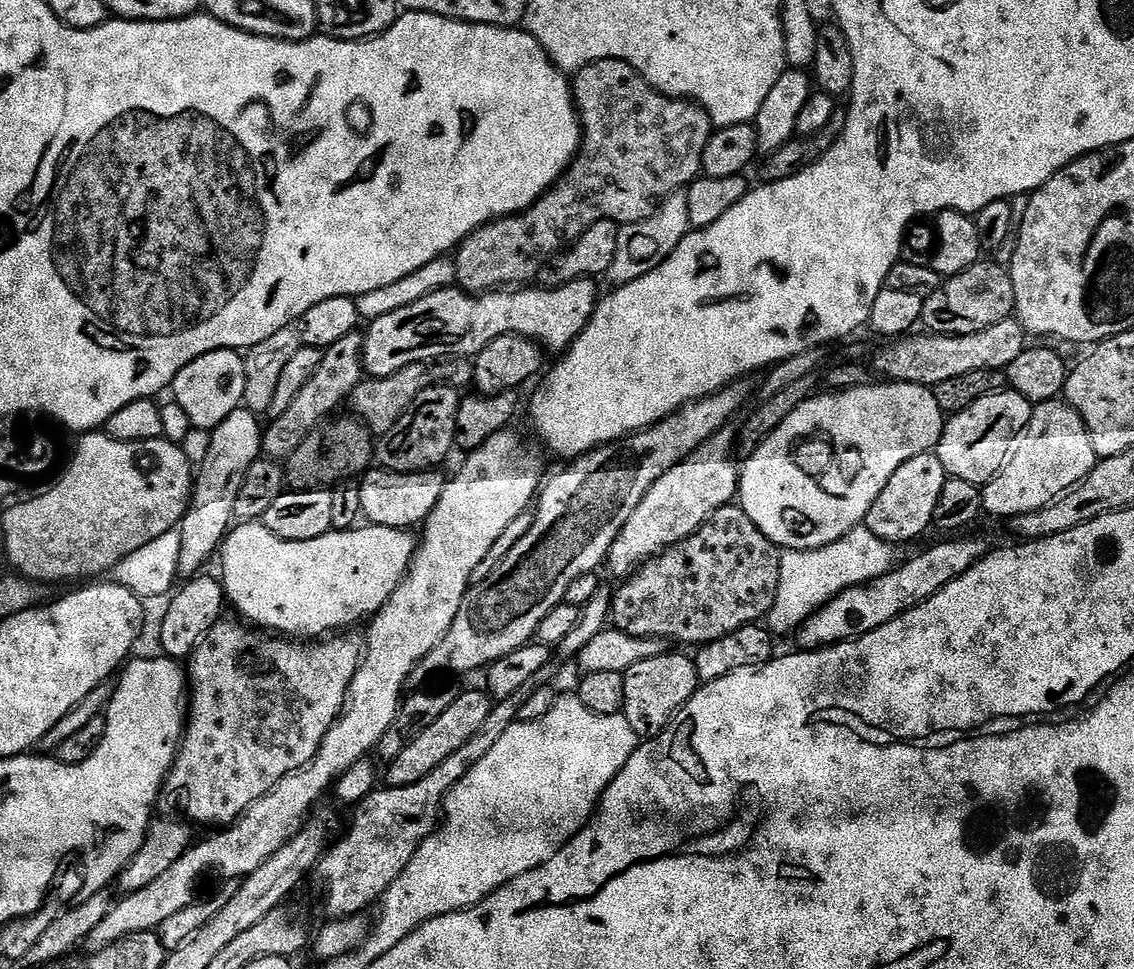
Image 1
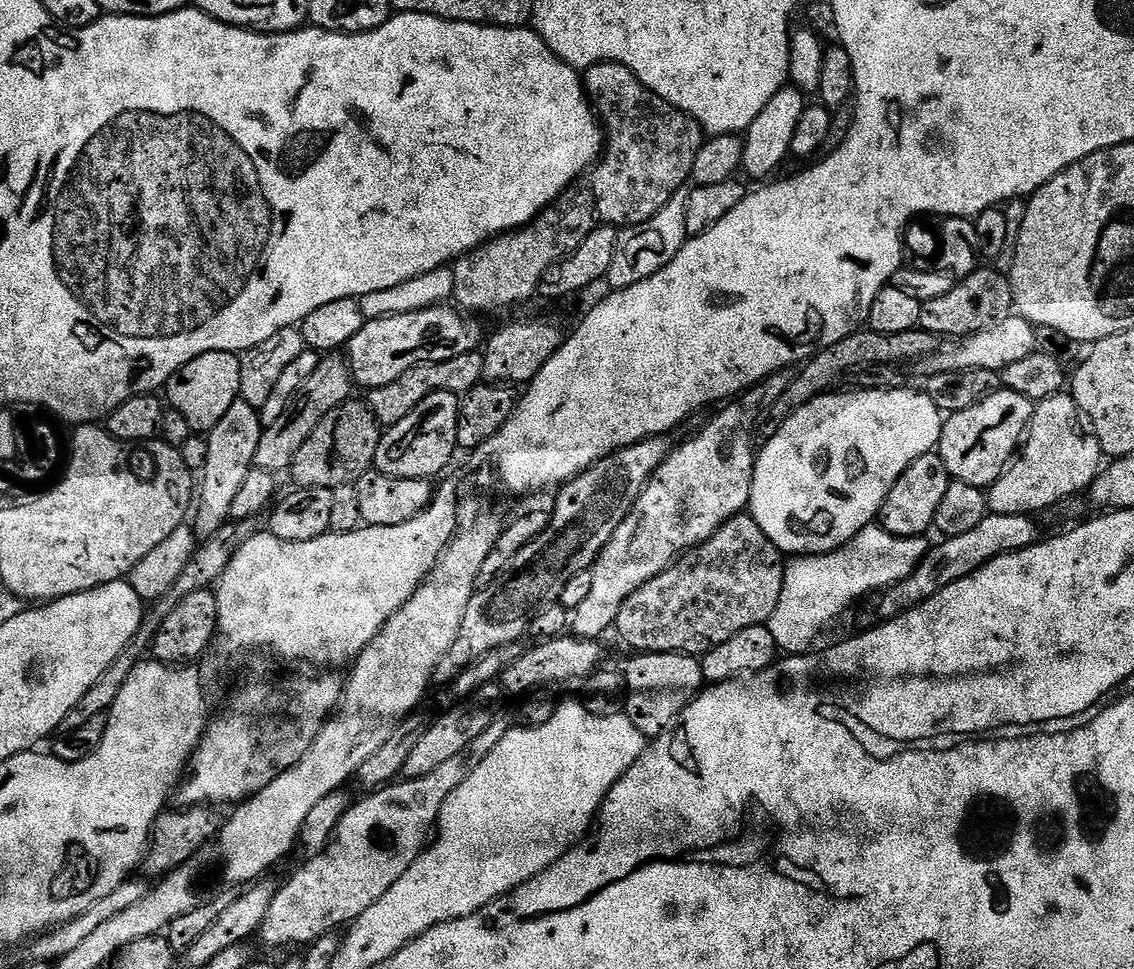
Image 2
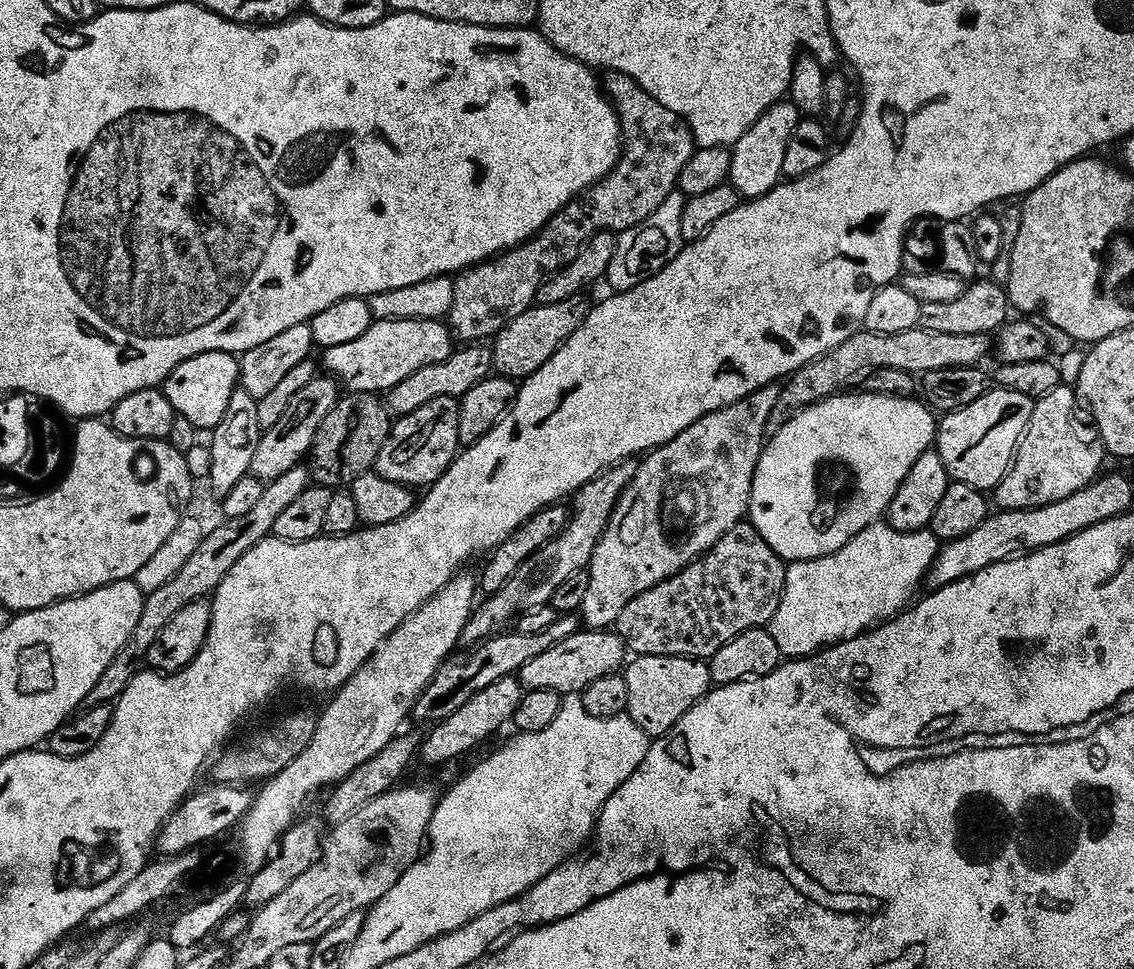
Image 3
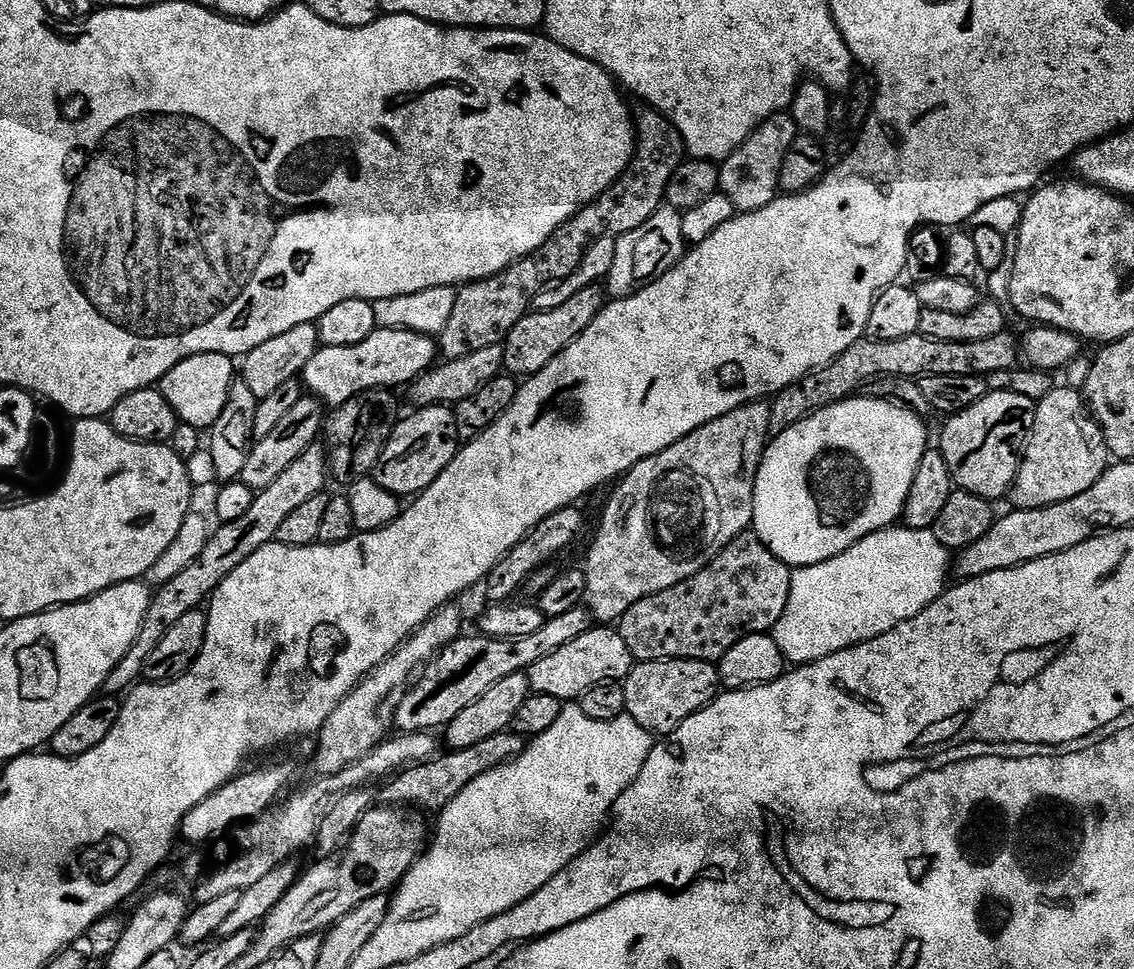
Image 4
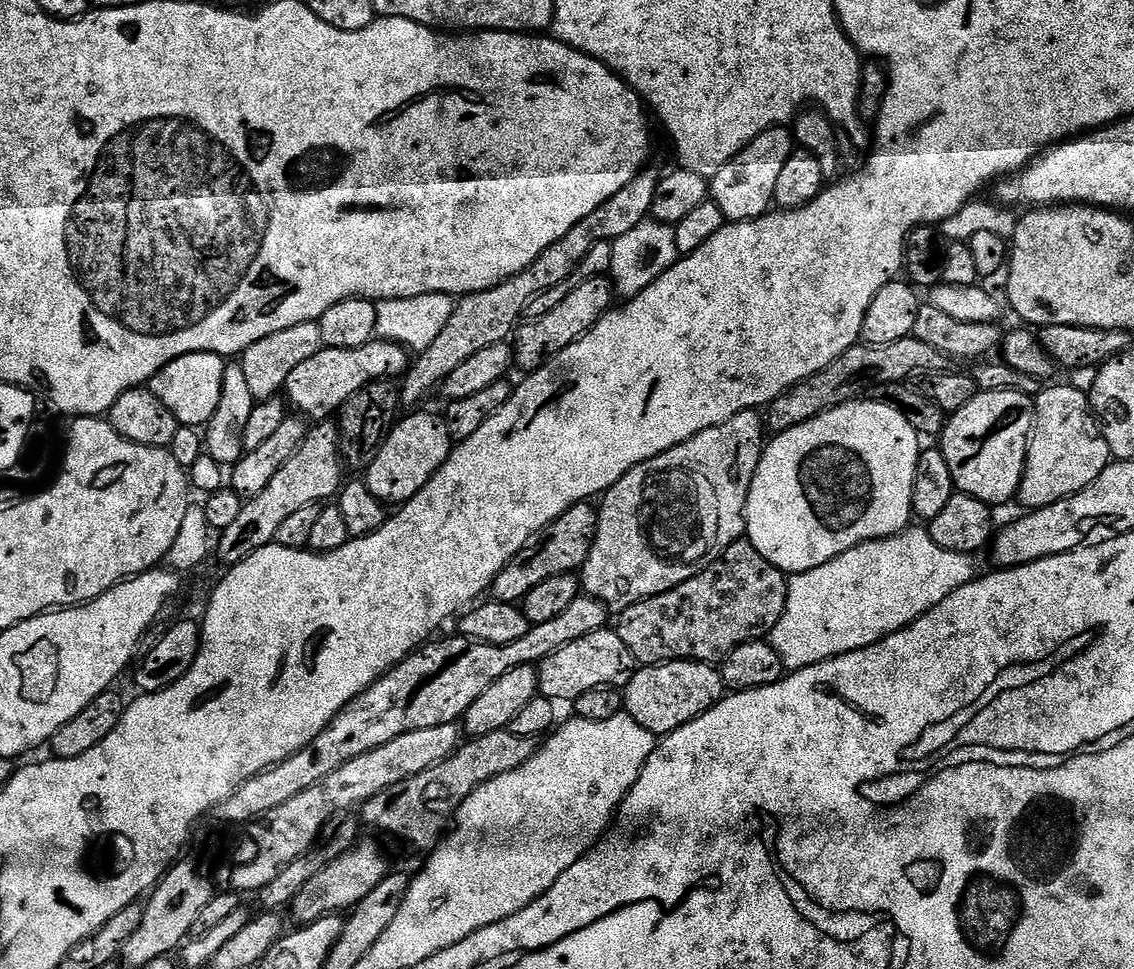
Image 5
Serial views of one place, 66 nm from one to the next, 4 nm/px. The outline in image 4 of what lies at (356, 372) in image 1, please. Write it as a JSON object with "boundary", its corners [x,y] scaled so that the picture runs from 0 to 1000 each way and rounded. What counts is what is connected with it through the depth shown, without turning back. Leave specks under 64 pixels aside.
{"boundary":[[[274,407],[265,408],[265,413],[259,415],[259,420],[245,436],[245,440],[242,440],[242,444],[235,448],[235,452],[223,457],[222,465],[217,473],[217,481],[213,481],[211,495],[223,506],[238,502],[238,497],[243,497],[255,481],[259,481],[259,477],[265,469],[270,469],[273,459],[283,453],[287,437],[287,418]]]}

